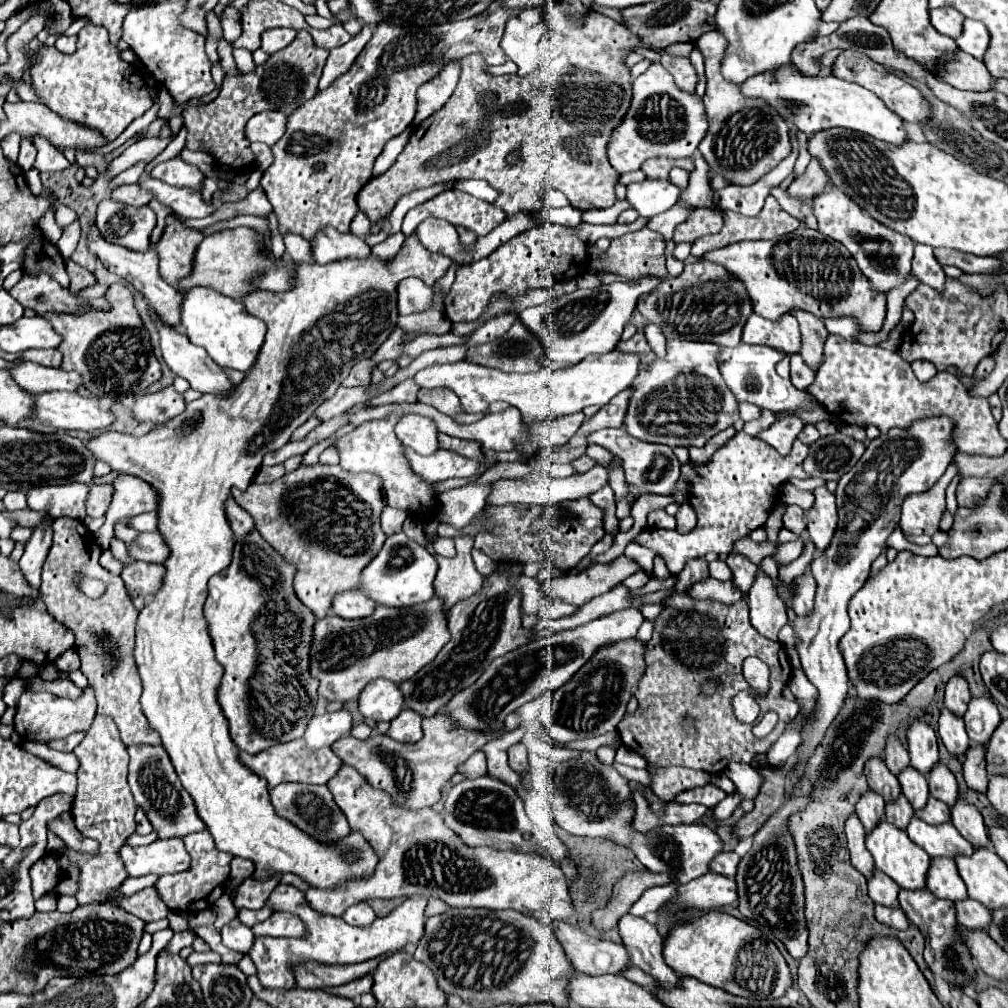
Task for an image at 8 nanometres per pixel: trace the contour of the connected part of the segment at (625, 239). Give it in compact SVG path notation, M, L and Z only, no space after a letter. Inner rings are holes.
M634 231L634 233L626 233L622 237L611 240L608 251L594 259L592 265L594 269L600 273L614 273L626 279L640 279L640 277L656 277L660 281L668 279L668 271L666 271L666 241L660 233L656 231Z

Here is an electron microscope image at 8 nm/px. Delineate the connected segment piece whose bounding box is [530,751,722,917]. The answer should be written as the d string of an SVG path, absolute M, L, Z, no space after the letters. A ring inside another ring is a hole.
M580 751L576 759L560 763L552 779L544 779L540 783L530 783L530 785L536 791L536 797L542 803L542 809L550 811L554 823L558 823L564 831L572 835L610 839L616 845L628 847L646 869L656 871L656 873L664 871L664 873L676 875L674 883L648 889L630 907L628 913L634 917L656 913L676 893L676 885L688 883L690 879L696 879L708 873L710 859L714 859L722 849L722 841L718 833L706 827L704 823L660 825L648 833L636 831L632 827L634 801L632 801L632 789L628 785L628 779L624 779L612 765L600 763L594 751Z

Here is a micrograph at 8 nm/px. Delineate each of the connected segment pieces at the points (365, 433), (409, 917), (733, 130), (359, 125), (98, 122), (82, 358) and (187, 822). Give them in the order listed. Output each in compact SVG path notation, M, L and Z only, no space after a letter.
M392 413L384 417L384 421L368 421L356 427L352 433L342 437L336 447L340 449L340 467L352 473L374 473L384 481L386 503L390 507L398 507L410 513L418 513L418 519L432 519L438 509L438 497L434 493L434 485L424 481L410 469L408 459L404 457L404 447L396 439L394 427L404 413Z
M280 885L272 891L268 903L276 911L292 911L298 917L302 917L304 925L308 927L308 935L302 939L276 939L276 937L256 937L254 949L248 953L258 969L258 979L268 989L290 989L296 987L294 975L290 971L290 965L304 963L304 961L320 961L326 965L344 965L344 963L360 963L368 961L386 953L394 953L404 949L406 945L416 945L424 935L424 909L428 905L428 897L410 897L402 905L398 905L390 915L378 917L372 925L366 927L352 927L346 925L340 917L326 917L322 913L314 913L306 905L304 893L298 891L292 885Z
M716 31L704 33L696 45L696 49L700 49L700 53L704 55L706 65L708 87L702 101L710 121L708 133L700 141L698 149L714 173L722 175L734 185L752 185L768 171L772 171L782 159L786 159L792 145L788 137L788 125L774 107L770 107L762 99L748 99L746 95L742 95L740 85L722 77L720 67L726 47L726 37Z
M496 9L486 17L424 29L380 23L366 49L358 55L354 69L346 77L338 77L318 97L300 105L288 117L284 137L272 147L274 163L264 171L260 185L278 215L280 233L292 231L312 239L326 225L348 233L358 213L356 193L372 177L376 157L386 141L400 135L414 121L418 87L438 77L446 63L472 53L482 55L486 65L506 63L506 55L500 49L506 19L504 9Z
M90 23L84 25L78 33L78 49L72 55L64 55L64 53L56 51L54 47L42 47L36 57L30 55L30 61L34 61L32 87L46 101L46 105L54 113L60 113L60 117L64 117L66 121L74 121L78 125L100 131L108 141L114 141L120 133L126 131L126 127L136 117L142 117L154 105L146 83L126 61L122 61L120 47L116 47L108 41L108 31L104 27L90 25Z
M114 283L106 293L112 309L86 313L86 317L54 317L50 313L48 321L54 325L56 333L62 333L62 369L78 371L86 379L86 389L94 397L116 397L140 395L146 387L162 377L162 367L154 357L150 335L134 307L134 295L124 283Z
M130 745L130 773L128 783L134 793L134 801L146 811L154 829L162 839L166 837L186 837L194 831L204 831L204 823L198 817L192 797L182 789L170 757L162 745Z

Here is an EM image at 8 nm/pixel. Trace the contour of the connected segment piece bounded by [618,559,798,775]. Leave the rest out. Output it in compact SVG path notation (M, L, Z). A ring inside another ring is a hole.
M704 559L688 561L686 569L676 577L676 591L662 603L662 613L654 619L654 633L646 645L646 671L634 693L638 709L624 715L618 725L618 735L624 747L640 753L652 765L682 765L714 775L722 773L732 761L750 763L754 755L766 753L786 725L798 715L798 705L782 697L782 687L788 683L792 667L784 647L760 637L750 625L746 601L724 605L718 601L698 601L686 593L692 583L708 577L708 565ZM746 657L758 657L770 667L768 693L764 697L754 693L762 715L768 711L778 713L776 729L764 739L754 737L752 725L738 723L732 715L730 699L738 691L750 689L742 677L742 661ZM706 681L716 681L718 691L704 697L702 685ZM686 717L694 719L694 735L682 731L682 719Z

